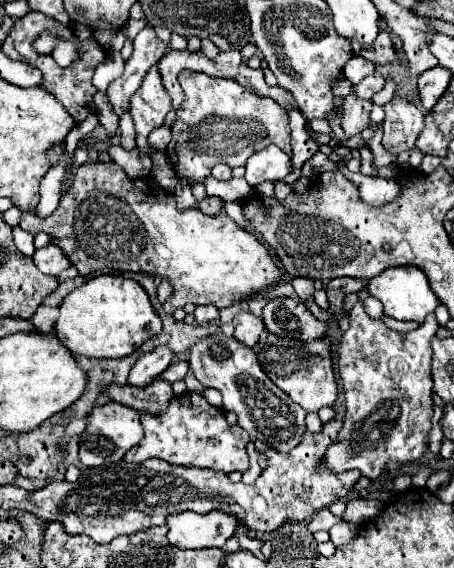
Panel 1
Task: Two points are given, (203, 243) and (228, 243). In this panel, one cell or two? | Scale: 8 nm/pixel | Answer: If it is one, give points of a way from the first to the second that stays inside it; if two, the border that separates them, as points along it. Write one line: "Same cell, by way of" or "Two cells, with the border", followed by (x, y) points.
Same cell, by way of (216, 246)

